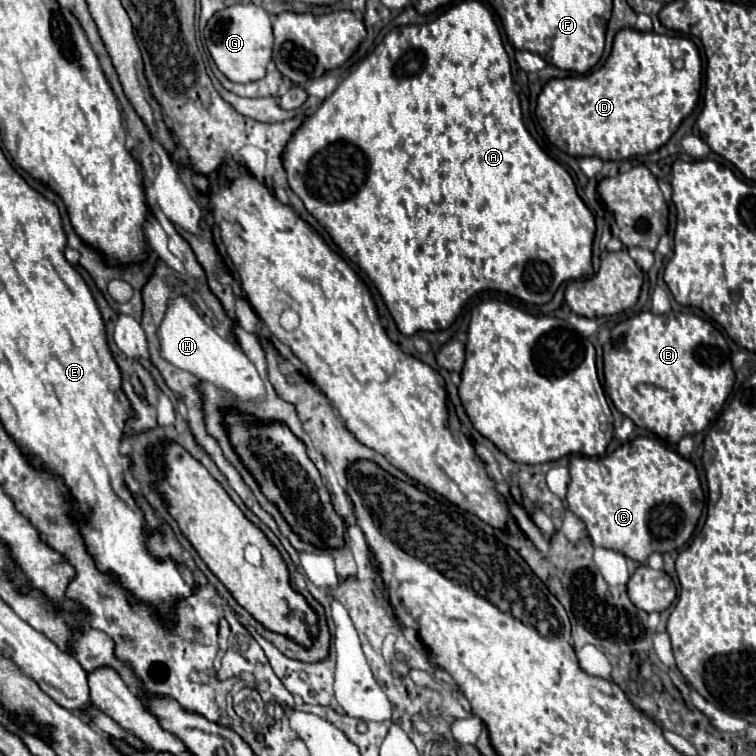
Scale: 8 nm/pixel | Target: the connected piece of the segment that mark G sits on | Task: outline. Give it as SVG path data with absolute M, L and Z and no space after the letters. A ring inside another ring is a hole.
M234 4L216 12L204 30L206 46L218 70L232 82L254 82L266 74L266 66L272 58L272 24L270 16L262 6L254 4Z

